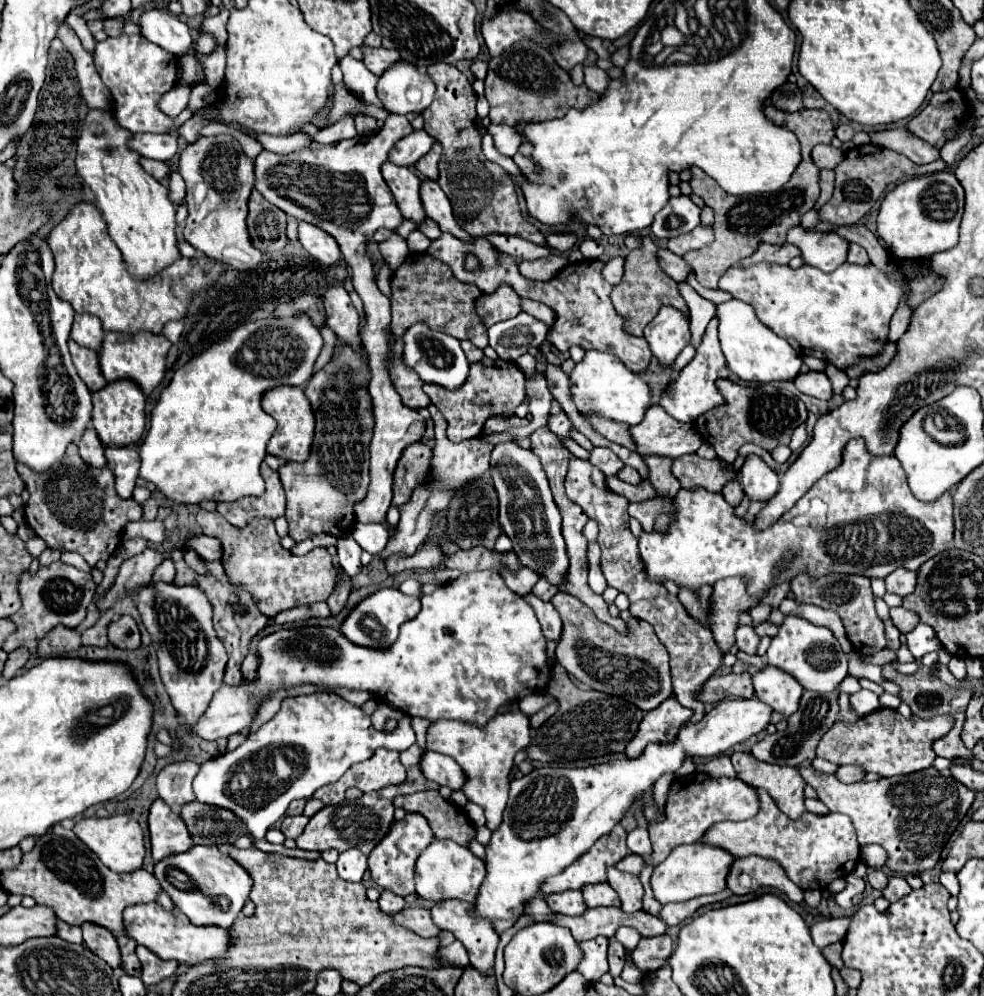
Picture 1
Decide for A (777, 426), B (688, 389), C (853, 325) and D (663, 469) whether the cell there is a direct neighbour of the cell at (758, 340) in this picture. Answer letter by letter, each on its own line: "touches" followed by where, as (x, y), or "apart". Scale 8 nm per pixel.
A: touches (772, 381)
B: touches (719, 340)
C: touches (768, 326)
D: apart

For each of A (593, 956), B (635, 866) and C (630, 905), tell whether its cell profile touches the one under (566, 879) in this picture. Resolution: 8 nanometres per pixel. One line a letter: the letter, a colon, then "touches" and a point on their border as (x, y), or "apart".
A: apart
B: touches (622, 858)
C: touches (607, 870)

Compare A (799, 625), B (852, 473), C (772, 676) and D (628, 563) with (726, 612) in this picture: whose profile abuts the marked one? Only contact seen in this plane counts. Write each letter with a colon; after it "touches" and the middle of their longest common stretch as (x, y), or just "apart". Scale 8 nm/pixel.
A: apart
B: touches (745, 584)
C: apart
D: touches (715, 641)

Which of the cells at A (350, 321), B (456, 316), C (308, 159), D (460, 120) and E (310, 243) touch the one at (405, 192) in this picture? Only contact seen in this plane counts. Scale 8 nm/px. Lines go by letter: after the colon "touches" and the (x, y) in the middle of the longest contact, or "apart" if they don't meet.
A: apart
B: apart
C: touches (390, 189)
D: apart
E: apart

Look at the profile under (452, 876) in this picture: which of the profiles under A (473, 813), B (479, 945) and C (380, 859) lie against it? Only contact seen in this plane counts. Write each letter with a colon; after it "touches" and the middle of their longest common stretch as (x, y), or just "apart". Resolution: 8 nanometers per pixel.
A: apart
B: touches (452, 898)
C: touches (414, 865)

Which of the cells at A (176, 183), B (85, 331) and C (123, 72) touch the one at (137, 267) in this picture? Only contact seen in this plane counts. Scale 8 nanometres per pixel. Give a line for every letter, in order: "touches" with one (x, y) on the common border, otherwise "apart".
A: touches (169, 198)
B: apart
C: touches (120, 123)

